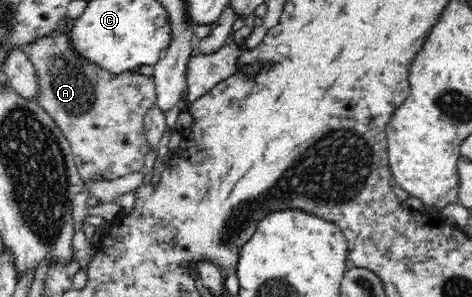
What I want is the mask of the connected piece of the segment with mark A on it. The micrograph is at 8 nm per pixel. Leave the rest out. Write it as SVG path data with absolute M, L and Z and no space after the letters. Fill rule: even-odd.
M57 30L29 45L26 52L38 77L40 104L69 140L82 180L114 180L126 174L142 171L150 148L145 135L144 120L146 112L157 106L153 77L132 71L122 72L121 75L107 72L106 69L78 57L78 53L72 49L69 34Z

